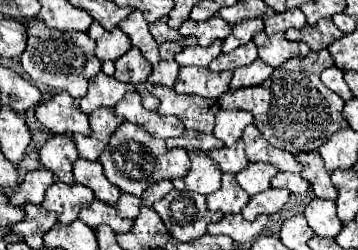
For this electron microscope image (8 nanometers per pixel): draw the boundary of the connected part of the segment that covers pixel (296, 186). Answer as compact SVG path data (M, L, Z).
M284 171L284 173L276 173L272 177L272 187L284 187L292 193L306 193L310 189L310 183L306 179L302 179L300 175L296 175L296 173Z

